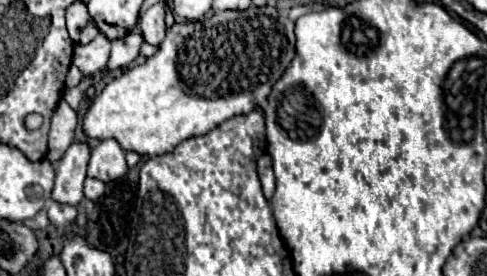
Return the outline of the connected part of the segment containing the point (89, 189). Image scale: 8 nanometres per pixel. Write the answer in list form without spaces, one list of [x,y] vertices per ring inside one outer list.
[[[86,178],[86,182],[84,182],[84,196],[88,200],[98,200],[102,196],[102,192],[104,192],[104,182],[100,182],[96,178]]]

